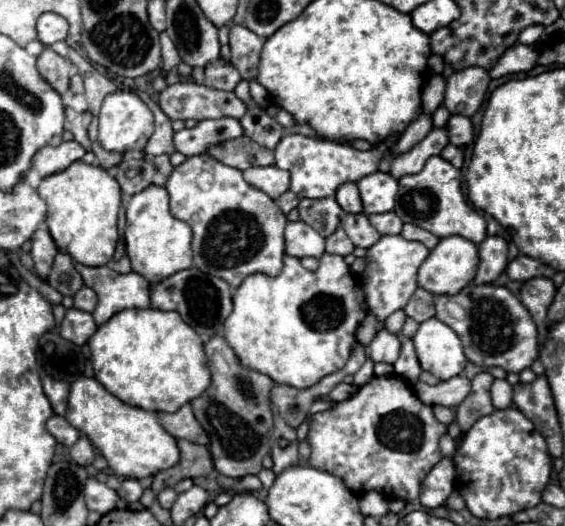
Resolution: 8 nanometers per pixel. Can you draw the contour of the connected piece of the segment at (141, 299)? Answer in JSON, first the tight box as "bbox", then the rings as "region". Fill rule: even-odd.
{"bbox":[77,265,149,325],"region":[[[77,265],[83,283],[91,287],[97,297],[97,309],[91,313],[97,325],[107,323],[121,309],[149,307],[149,283],[139,273],[119,275],[109,267]]]}

